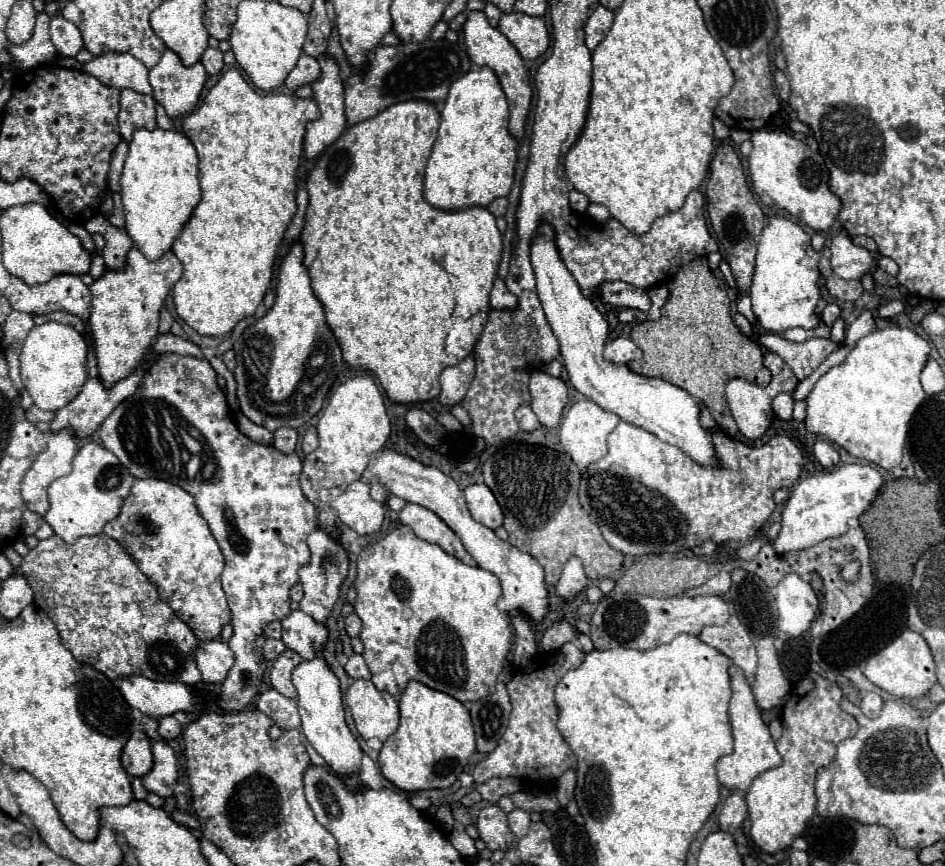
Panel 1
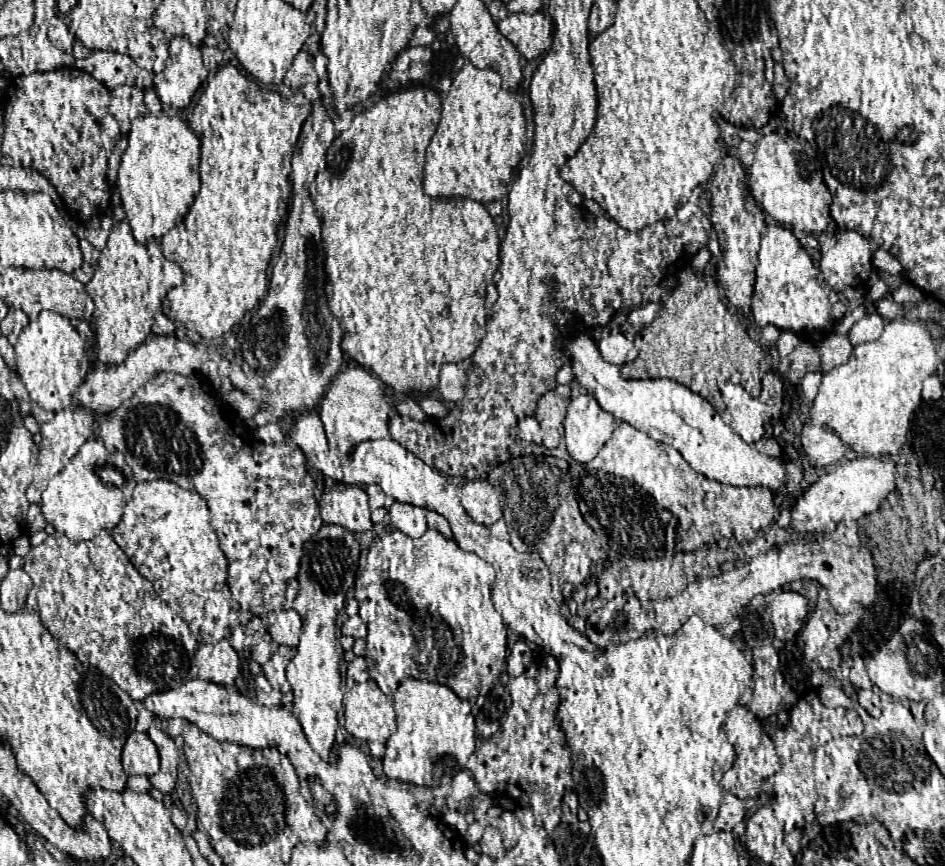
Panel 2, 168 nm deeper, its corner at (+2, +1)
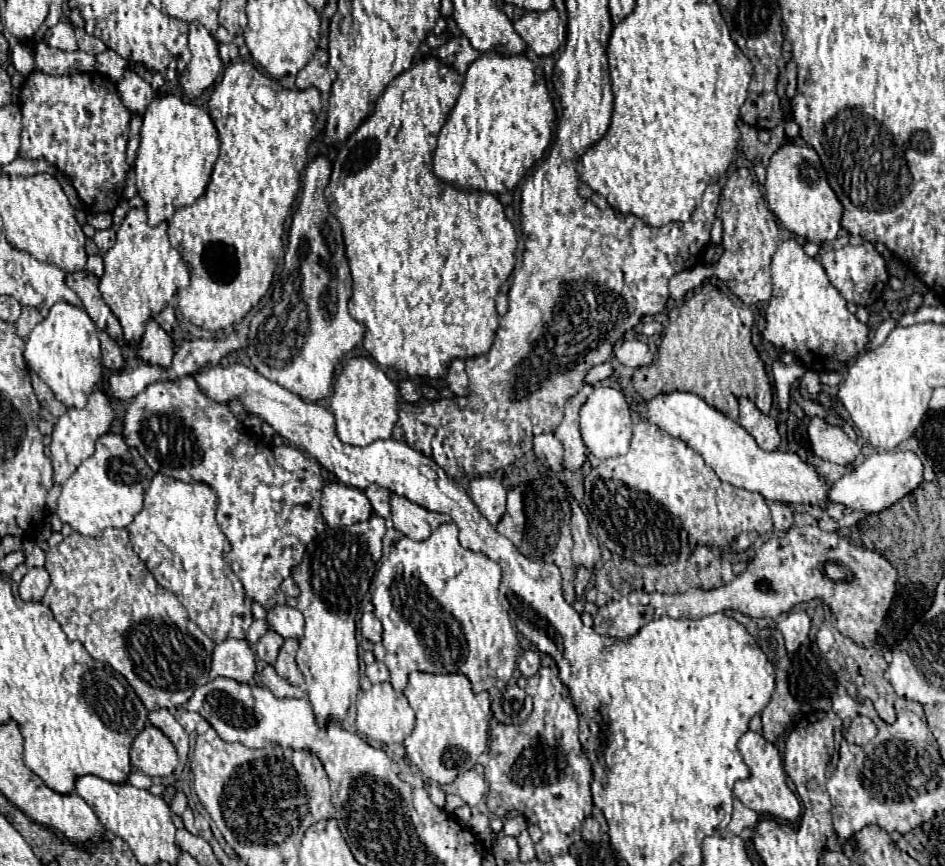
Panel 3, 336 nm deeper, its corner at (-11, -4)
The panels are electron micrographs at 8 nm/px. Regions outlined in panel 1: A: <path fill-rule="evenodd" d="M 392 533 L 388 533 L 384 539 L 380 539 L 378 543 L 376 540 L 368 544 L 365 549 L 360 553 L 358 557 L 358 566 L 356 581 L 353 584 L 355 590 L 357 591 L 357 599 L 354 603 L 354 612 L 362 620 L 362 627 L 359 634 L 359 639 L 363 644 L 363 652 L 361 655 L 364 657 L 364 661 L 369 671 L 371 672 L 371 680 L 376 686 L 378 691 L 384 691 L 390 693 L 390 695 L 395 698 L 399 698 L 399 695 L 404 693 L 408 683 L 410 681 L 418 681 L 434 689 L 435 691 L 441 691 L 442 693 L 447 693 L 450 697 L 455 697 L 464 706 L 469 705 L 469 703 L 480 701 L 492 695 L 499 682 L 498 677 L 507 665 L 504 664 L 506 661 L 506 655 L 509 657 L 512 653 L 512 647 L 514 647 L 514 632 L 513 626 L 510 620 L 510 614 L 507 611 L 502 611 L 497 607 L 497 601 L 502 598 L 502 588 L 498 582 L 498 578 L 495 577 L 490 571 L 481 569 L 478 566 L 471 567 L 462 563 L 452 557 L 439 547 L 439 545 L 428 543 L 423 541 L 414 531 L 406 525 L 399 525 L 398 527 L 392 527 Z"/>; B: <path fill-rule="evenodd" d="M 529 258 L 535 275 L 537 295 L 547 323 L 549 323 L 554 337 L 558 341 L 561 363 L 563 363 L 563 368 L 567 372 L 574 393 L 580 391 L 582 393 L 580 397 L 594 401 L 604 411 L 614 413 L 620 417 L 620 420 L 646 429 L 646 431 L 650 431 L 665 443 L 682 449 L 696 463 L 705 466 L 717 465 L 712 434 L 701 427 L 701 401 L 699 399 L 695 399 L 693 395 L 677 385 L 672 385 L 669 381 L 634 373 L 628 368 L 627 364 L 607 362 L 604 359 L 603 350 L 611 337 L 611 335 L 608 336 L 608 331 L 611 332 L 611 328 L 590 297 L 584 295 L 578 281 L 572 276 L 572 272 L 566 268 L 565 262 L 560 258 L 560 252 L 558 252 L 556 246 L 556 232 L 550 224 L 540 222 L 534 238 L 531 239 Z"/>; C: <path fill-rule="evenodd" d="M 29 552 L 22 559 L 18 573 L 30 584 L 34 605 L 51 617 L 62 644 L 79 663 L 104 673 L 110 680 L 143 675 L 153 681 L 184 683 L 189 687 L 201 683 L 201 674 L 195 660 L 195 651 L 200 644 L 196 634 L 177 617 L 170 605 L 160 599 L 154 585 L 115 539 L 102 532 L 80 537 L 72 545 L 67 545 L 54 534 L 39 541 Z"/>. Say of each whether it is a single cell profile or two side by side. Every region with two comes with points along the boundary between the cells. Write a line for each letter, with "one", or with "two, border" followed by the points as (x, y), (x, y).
A: one
B: one
C: one

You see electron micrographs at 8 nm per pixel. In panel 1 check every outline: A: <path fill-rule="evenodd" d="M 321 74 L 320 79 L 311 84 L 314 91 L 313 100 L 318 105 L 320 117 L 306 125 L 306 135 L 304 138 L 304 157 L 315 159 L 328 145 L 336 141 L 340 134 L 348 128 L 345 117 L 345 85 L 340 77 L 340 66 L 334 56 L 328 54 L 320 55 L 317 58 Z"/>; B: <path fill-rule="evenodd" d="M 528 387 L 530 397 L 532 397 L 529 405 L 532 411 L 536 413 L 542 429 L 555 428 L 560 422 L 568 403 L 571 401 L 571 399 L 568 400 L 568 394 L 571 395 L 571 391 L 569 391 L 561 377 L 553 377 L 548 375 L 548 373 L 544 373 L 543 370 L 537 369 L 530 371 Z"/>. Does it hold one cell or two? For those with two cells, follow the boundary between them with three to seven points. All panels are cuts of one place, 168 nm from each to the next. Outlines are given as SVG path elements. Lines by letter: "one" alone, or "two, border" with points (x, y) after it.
A: one
B: one

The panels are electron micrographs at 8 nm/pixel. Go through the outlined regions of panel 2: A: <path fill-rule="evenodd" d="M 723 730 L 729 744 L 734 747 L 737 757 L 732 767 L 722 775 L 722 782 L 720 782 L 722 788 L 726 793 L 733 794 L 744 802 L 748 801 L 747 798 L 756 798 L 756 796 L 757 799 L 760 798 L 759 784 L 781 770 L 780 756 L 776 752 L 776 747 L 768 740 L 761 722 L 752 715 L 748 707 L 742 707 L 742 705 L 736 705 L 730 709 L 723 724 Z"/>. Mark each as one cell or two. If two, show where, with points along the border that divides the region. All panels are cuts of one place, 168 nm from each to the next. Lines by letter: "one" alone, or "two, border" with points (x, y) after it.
A: one

